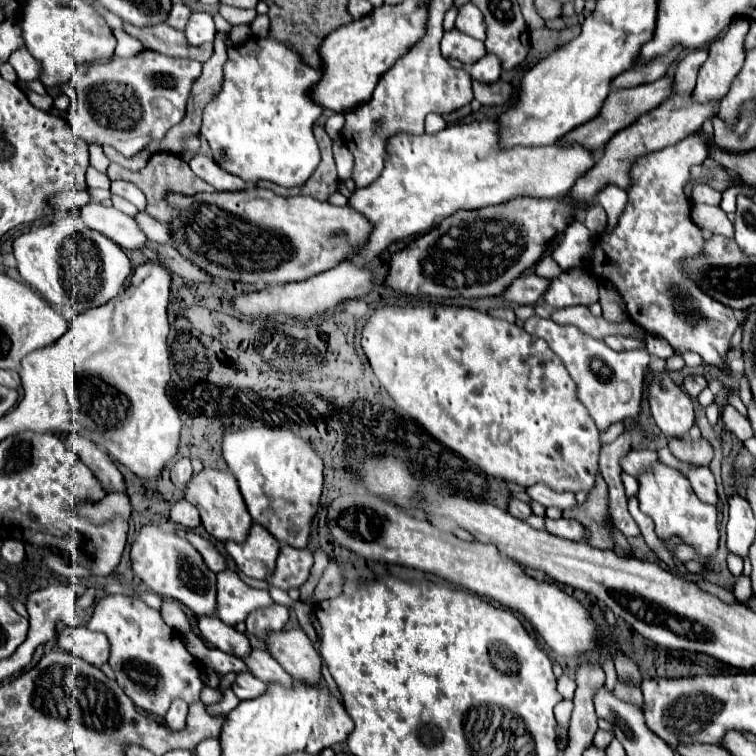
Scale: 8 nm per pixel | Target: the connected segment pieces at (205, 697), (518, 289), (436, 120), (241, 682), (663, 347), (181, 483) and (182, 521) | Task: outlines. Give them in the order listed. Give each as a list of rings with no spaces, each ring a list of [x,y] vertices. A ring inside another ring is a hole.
[[[205,686],[200,694],[200,699],[205,705],[217,703],[221,700],[222,697],[223,695],[218,690],[218,688],[213,689],[208,686]]]
[[[528,273],[518,277],[514,285],[504,291],[502,299],[518,303],[518,305],[534,305],[538,299],[542,299],[548,287],[550,287],[550,279],[540,277],[536,273]]]
[[[430,113],[430,115],[426,117],[426,133],[438,133],[438,131],[442,131],[444,127],[446,127],[446,121],[444,121],[440,115]]]
[[[238,673],[236,681],[232,683],[232,689],[238,695],[238,699],[256,699],[266,693],[266,683],[262,683],[250,673]]]
[[[648,335],[648,337],[646,337],[646,349],[648,349],[652,355],[660,357],[660,359],[666,359],[666,357],[672,357],[672,355],[674,355],[674,349],[670,347],[670,343],[668,343],[666,339],[658,337],[658,335]]]
[[[182,459],[182,461],[174,463],[172,469],[170,469],[170,475],[172,475],[172,483],[174,483],[174,487],[178,487],[178,489],[186,489],[188,481],[192,479],[190,459]]]
[[[180,499],[180,501],[172,507],[170,517],[172,517],[172,521],[176,521],[178,525],[182,525],[182,527],[186,527],[186,529],[194,529],[194,527],[200,525],[198,509],[196,509],[192,503],[188,503],[186,499]]]

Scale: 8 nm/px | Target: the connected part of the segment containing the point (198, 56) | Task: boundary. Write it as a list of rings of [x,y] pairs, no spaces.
[[[124,23],[126,33],[138,37],[146,49],[158,51],[168,57],[186,57],[186,59],[196,59],[200,63],[206,63],[212,55],[212,43],[204,45],[190,45],[184,37],[184,33],[172,29],[170,25],[154,25],[148,29],[136,29],[128,23]]]

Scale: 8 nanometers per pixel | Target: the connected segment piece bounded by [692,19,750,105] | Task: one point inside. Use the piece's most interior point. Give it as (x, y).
(727, 54)

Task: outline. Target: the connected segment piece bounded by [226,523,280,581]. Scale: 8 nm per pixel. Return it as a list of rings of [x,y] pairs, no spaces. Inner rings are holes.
[[[252,525],[246,543],[226,543],[226,551],[236,561],[238,569],[254,579],[266,579],[276,569],[280,543],[262,527]]]

